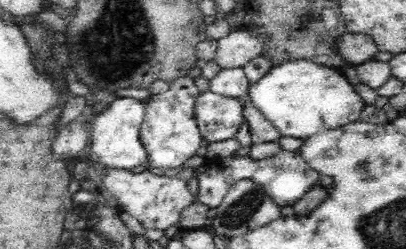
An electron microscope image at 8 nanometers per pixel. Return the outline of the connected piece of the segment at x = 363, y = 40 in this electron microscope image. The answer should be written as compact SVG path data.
M345 32L337 39L337 52L355 66L371 60L378 51L377 42L369 34Z

